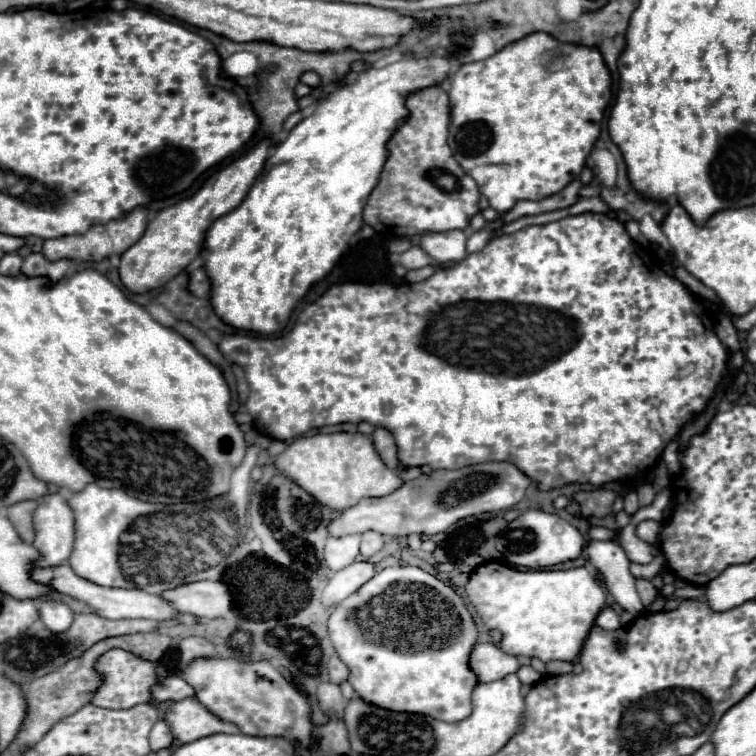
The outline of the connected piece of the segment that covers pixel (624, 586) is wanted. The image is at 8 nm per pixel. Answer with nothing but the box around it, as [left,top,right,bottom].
[588,541,644,617]

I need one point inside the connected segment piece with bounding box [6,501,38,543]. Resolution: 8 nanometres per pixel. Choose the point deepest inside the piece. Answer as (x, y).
(21, 514)

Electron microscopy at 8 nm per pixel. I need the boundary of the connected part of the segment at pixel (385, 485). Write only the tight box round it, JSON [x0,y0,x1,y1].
[274,433,404,511]

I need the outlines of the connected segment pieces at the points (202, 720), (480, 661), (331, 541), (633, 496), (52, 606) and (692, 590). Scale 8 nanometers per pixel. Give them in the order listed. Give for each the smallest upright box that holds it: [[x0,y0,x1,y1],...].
[[166,699,240,743],[470,643,520,683],[324,535,360,571],[624,491,640,515],[38,601,74,631],[674,584,705,600]]

